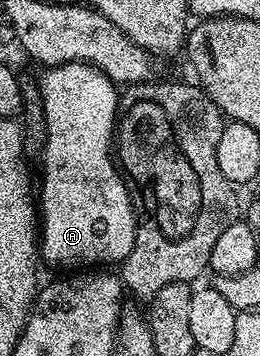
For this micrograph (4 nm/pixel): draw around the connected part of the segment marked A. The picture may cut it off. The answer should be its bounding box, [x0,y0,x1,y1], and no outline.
[38,63,136,269]

